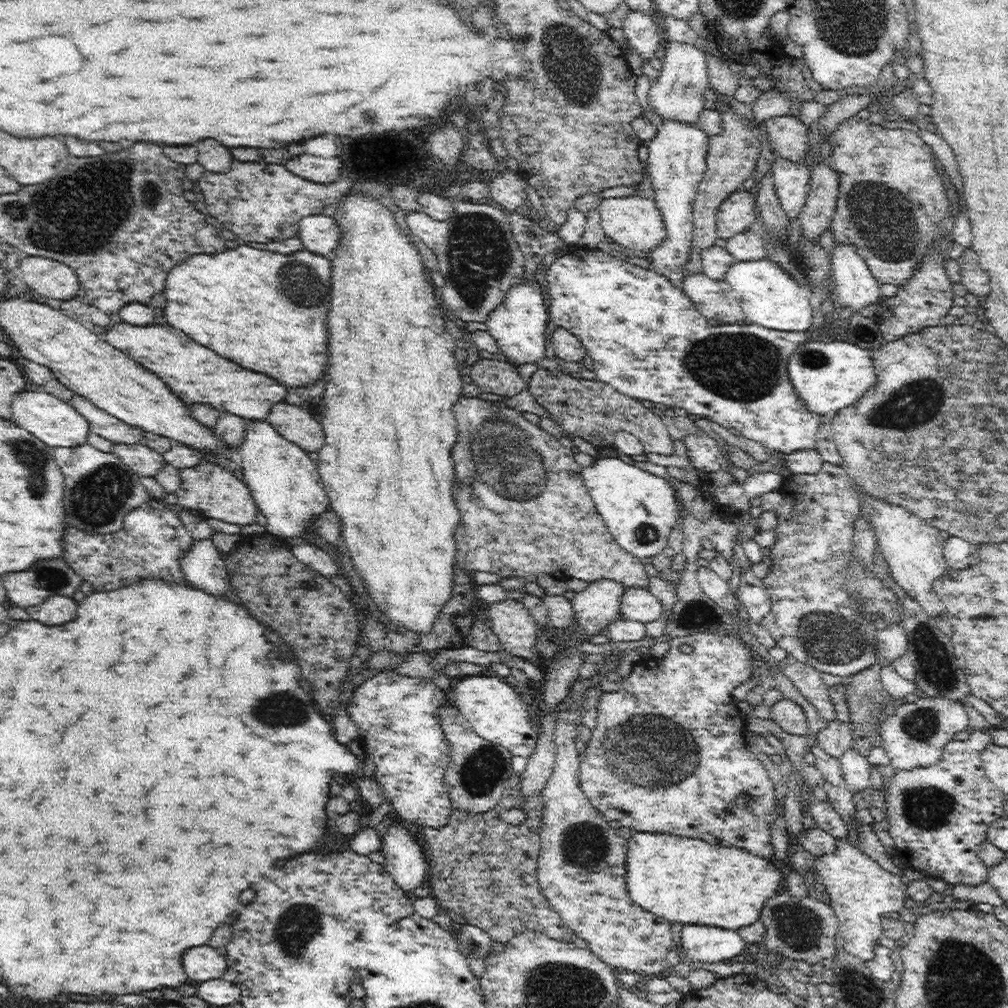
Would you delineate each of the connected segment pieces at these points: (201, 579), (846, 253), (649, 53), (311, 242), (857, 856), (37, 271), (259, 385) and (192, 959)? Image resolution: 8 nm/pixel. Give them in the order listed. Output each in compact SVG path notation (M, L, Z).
M211 539L196 543L181 563L188 582L196 590L206 592L208 596L212 594L214 598L224 598L231 590L224 561Z
M844 245L835 248L832 274L835 280L833 297L837 307L850 308L856 314L882 298L880 284L865 262Z
M632 11L623 26L627 42L632 47L634 56L644 62L650 62L662 43L663 32L656 27L652 13L644 15Z
M321 214L307 216L299 224L297 236L302 241L302 250L322 257L334 250L338 242L338 229L332 217Z
M839 839L836 850L816 861L821 882L831 898L831 905L839 920L846 952L866 962L873 960L878 940L885 934L887 912L900 912L907 899L906 880L892 875L860 848Z
M21 255L18 268L24 284L39 300L56 298L70 300L77 296L78 277L74 270L61 262L34 255Z
M121 321L108 325L106 332L100 336L114 348L140 362L142 366L150 368L156 376L160 376L168 390L178 396L178 400L186 408L194 404L206 404L210 408L234 416L264 420L270 406L284 398L284 386L276 384L274 380L262 374L244 370L230 360L224 360L216 352L210 352L210 348L196 344L184 332L172 326L140 326Z
M200 946L196 950L190 948L184 956L184 966L189 978L198 982L220 979L229 970L227 958L210 946Z

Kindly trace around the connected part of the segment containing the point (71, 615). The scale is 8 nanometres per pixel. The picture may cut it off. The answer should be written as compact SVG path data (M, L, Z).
M54 596L54 598L46 600L46 604L26 608L26 610L32 616L32 620L38 620L38 622L50 624L50 626L58 626L58 624L66 624L66 622L74 620L78 606L72 598Z

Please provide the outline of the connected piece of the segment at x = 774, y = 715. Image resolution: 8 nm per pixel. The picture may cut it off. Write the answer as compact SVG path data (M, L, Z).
M781 699L770 706L770 717L787 734L798 737L810 735L807 718L800 705L788 699Z

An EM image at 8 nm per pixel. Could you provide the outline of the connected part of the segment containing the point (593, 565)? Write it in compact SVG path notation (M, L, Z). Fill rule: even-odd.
M479 357L469 368L470 378L472 378L476 386L479 386L483 390L486 396L480 399L462 396L453 404L452 408L456 421L457 434L451 453L454 475L450 492L452 493L452 499L454 499L454 505L458 510L459 517L458 524L456 524L456 528L454 528L452 532L452 539L454 539L454 556L456 556L455 564L466 568L466 570L472 570L472 572L492 572L492 574L501 576L502 579L510 579L518 576L518 578L524 578L528 583L539 583L544 574L550 574L550 576L560 581L580 579L590 584L600 582L600 580L611 580L611 582L616 582L624 588L639 585L647 587L649 580L642 563L640 563L640 559L622 548L622 546L616 542L614 535L608 530L608 527L606 527L603 517L598 513L595 502L589 495L589 491L583 482L583 477L581 476L583 468L574 460L574 452L561 446L558 439L550 435L550 433L541 430L539 426L530 424L530 422L522 416L523 412L516 411L495 401L495 399L514 396L515 394L520 394L522 390L527 390L528 381L520 377L520 374L516 371L516 366L511 365L506 360Z

